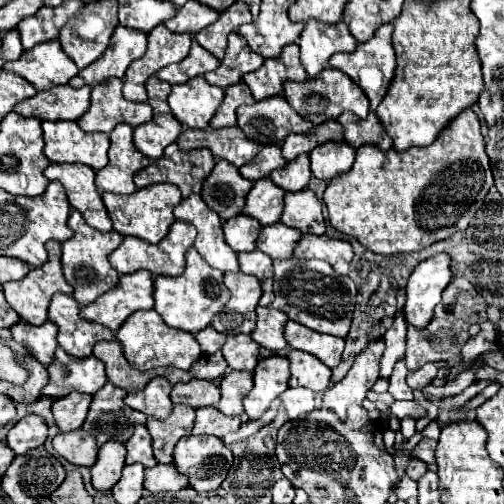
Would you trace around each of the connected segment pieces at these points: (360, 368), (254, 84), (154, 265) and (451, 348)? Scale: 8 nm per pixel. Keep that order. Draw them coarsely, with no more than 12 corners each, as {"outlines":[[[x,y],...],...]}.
{"outlines":[[[384,344],[362,350],[350,372],[324,392],[322,406],[346,420],[380,376]],[[296,44],[242,80],[258,102],[282,94],[284,82],[308,74]],[[174,222],[158,244],[126,236],[110,254],[118,274],[176,276],[194,226]],[[452,278],[432,322],[408,326],[406,366],[460,356],[486,298]]]}

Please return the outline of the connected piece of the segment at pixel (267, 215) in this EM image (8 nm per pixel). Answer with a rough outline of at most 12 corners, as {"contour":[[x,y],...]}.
{"contour":[[270,178],[254,182],[242,214],[262,226],[280,220],[284,190]]}

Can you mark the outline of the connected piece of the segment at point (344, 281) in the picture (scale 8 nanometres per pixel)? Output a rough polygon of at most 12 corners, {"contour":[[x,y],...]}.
{"contour":[[274,260],[270,308],[344,338],[356,284],[322,260]]}

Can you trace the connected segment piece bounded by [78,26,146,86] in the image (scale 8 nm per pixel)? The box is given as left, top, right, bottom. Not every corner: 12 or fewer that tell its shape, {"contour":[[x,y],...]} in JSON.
{"contour":[[118,26],[110,48],[80,70],[88,86],[124,78],[146,52],[146,34]]}

